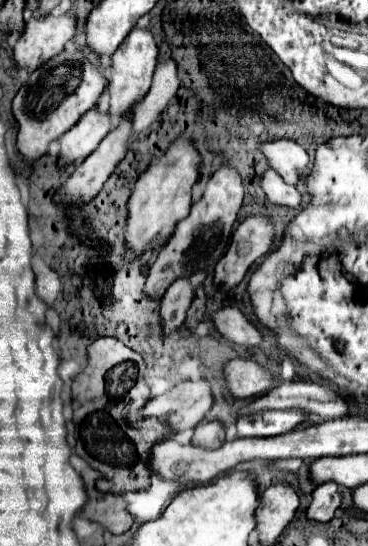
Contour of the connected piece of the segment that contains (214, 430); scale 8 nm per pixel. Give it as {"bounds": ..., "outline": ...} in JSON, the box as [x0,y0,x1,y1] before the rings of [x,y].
{"bounds":[193,420,225,448],"outline":[[[213,420],[213,422],[203,422],[195,428],[193,440],[195,446],[203,446],[203,448],[219,448],[225,442],[225,426],[221,420]]]}

